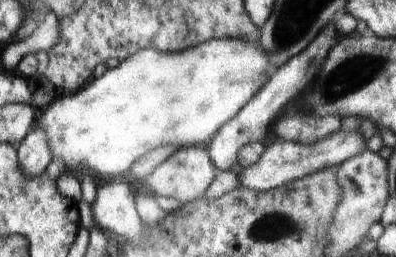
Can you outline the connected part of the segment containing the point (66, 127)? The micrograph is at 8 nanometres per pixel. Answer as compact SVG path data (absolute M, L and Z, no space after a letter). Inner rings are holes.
M213 39L205 44L200 44L190 50L184 50L184 52L164 52L155 49L143 49L136 52L131 59L120 61L120 65L116 68L108 69L100 78L95 78L92 82L89 82L88 86L83 89L79 89L76 92L71 92L70 96L64 96L60 100L56 100L49 104L46 108L42 109L42 116L36 120L35 125L40 128L46 139L49 138L49 148L54 152L54 158L60 158L64 164L66 164L67 172L74 173L81 169L84 170L84 162L88 166L87 171L94 172L104 178L116 178L118 174L128 174L133 166L133 163L145 156L148 152L159 148L160 146L167 146L175 144L176 146L191 146L202 145L208 146L211 139L216 135L216 132L229 122L239 111L247 104L257 93L258 90L266 82L267 78L270 78L270 73L274 70L274 66L270 64L270 56L266 55L256 44L256 42L240 41L239 39Z

